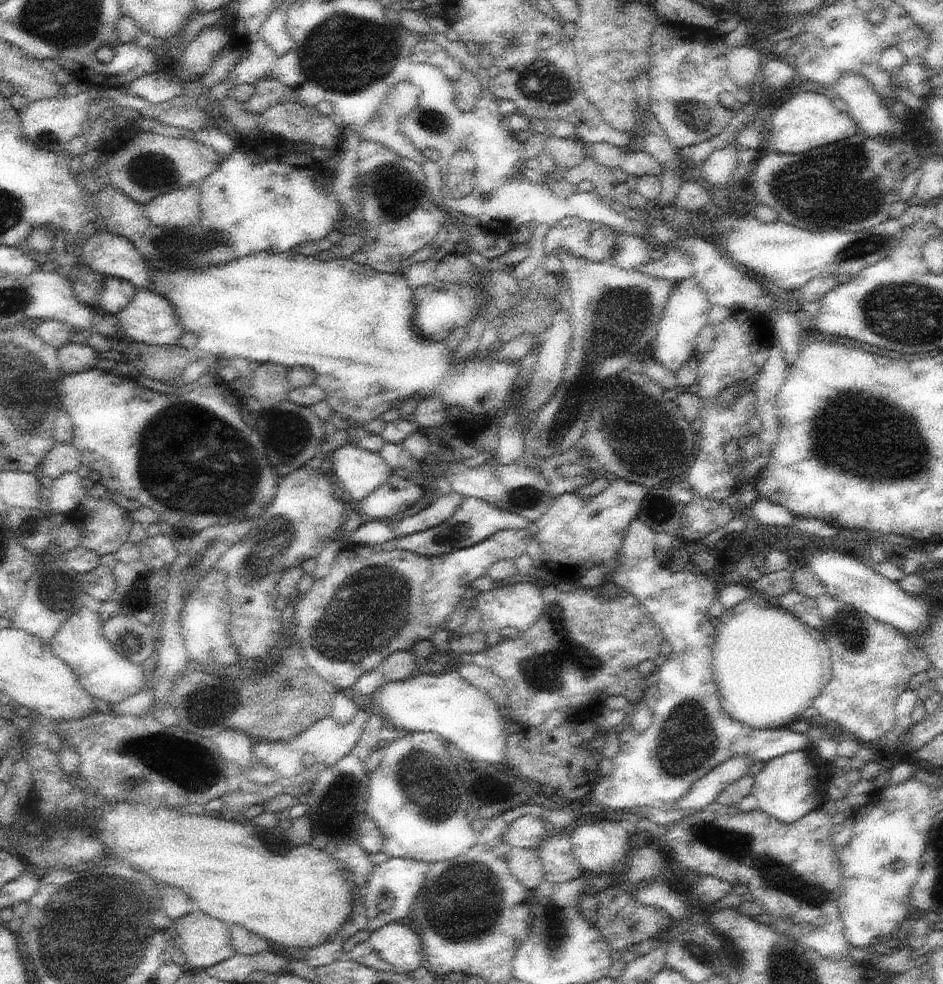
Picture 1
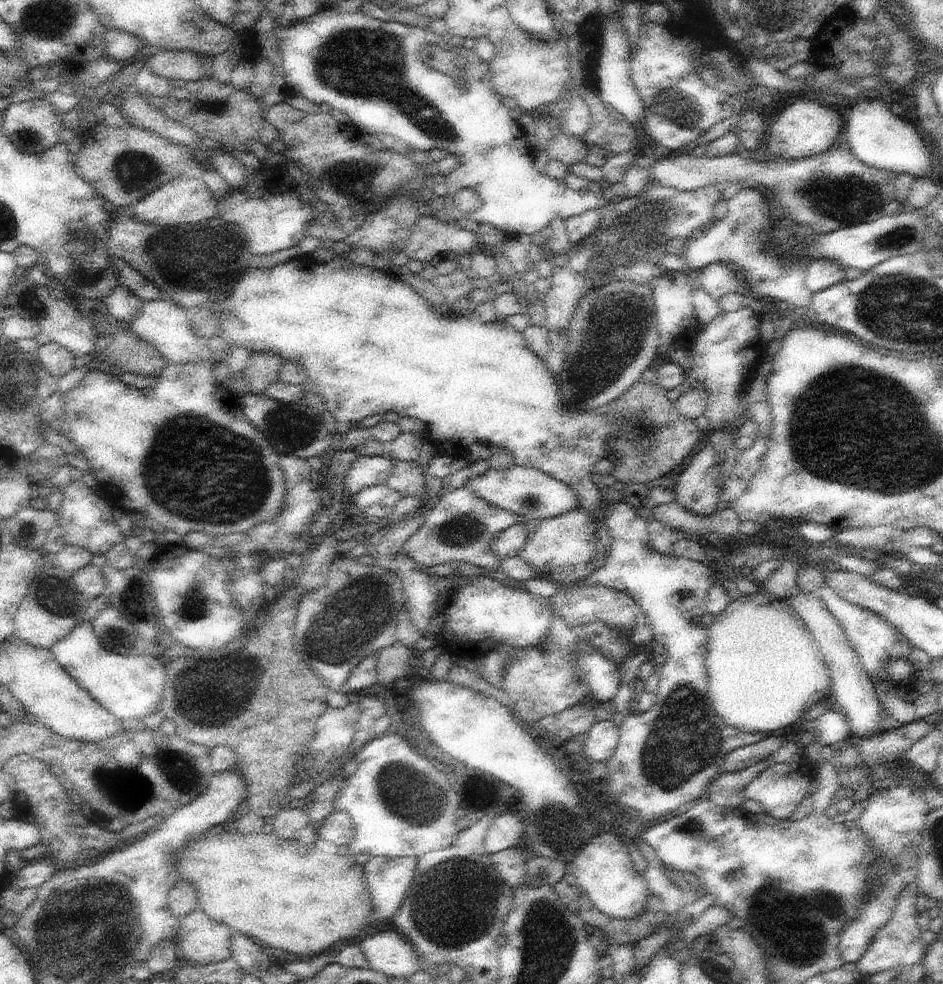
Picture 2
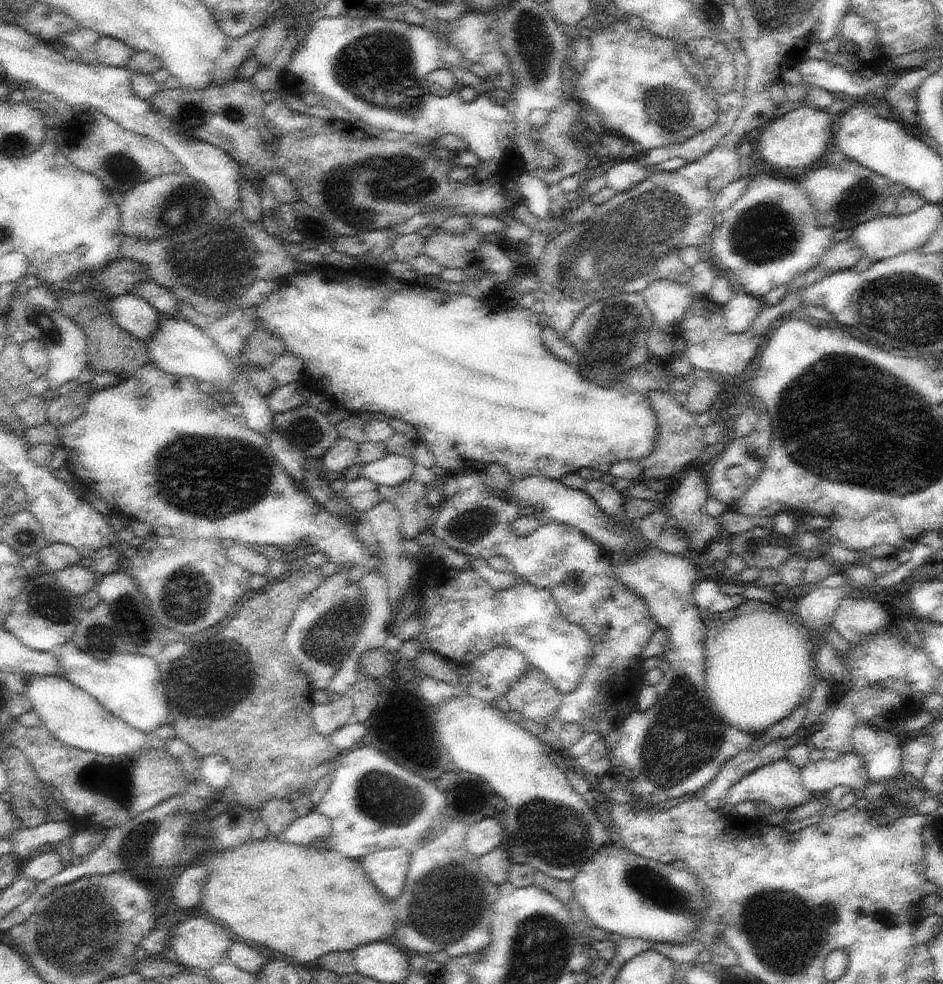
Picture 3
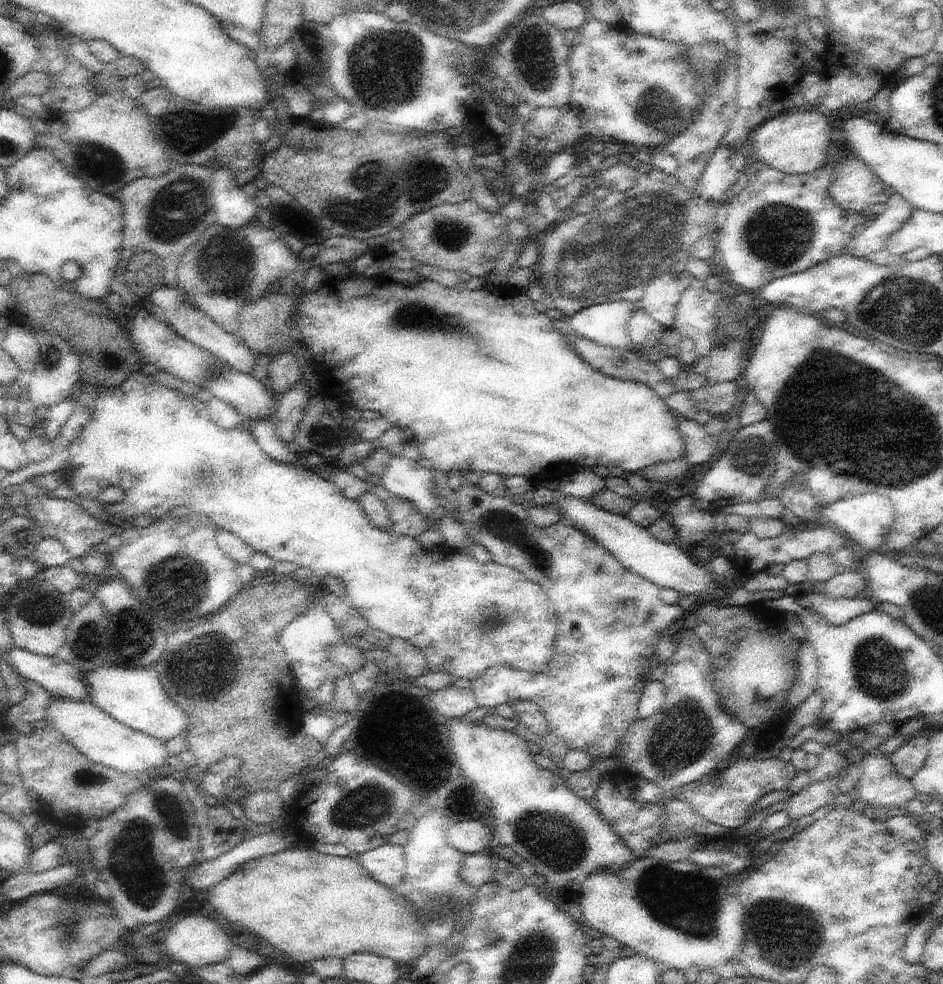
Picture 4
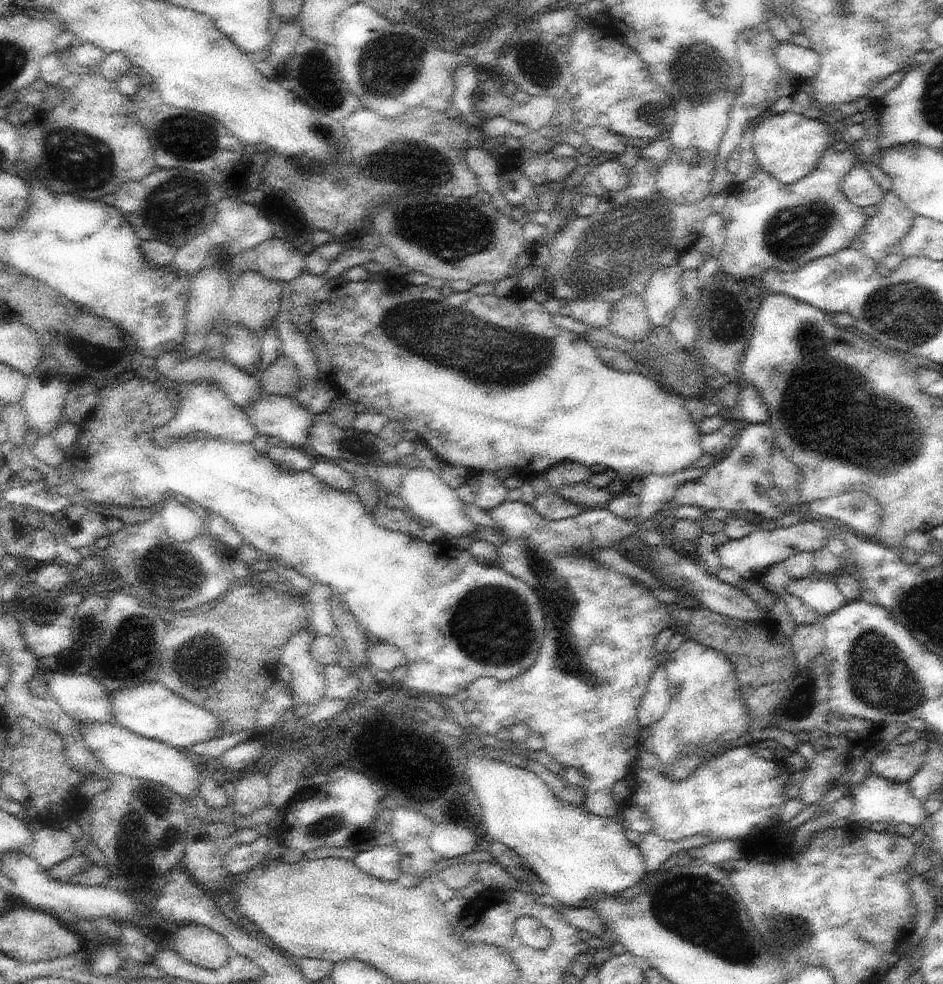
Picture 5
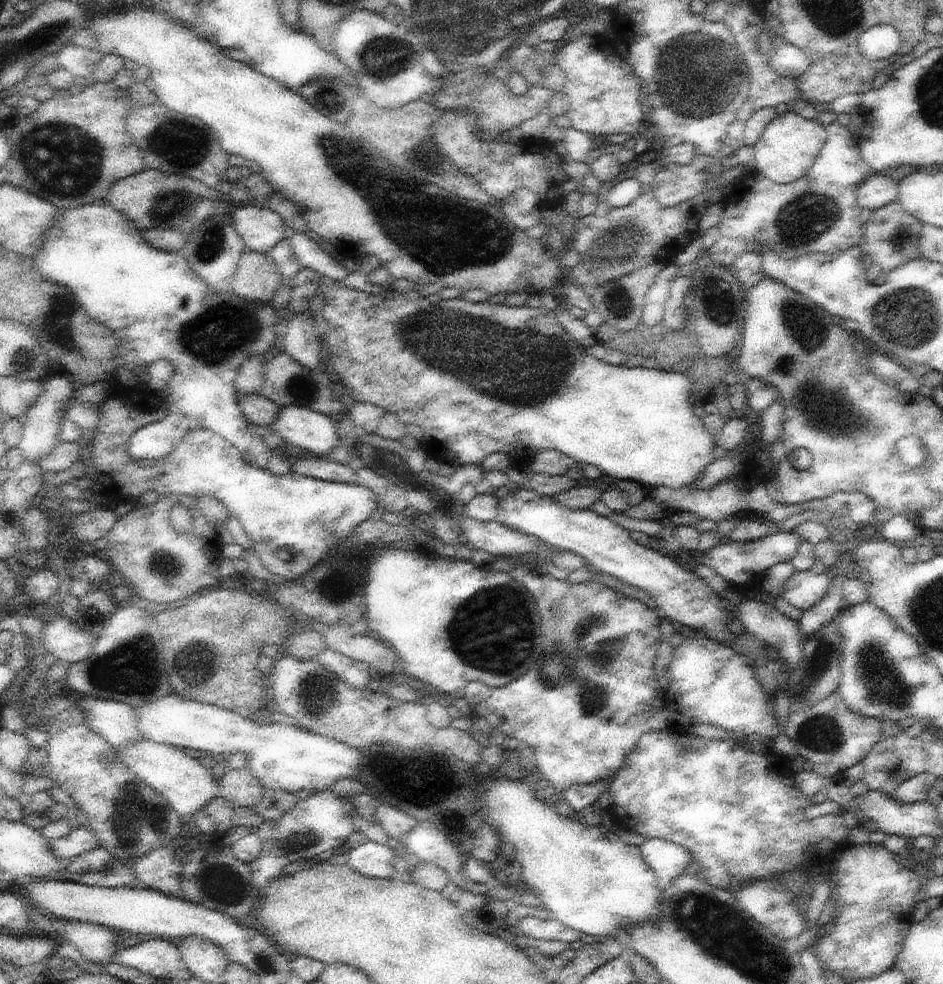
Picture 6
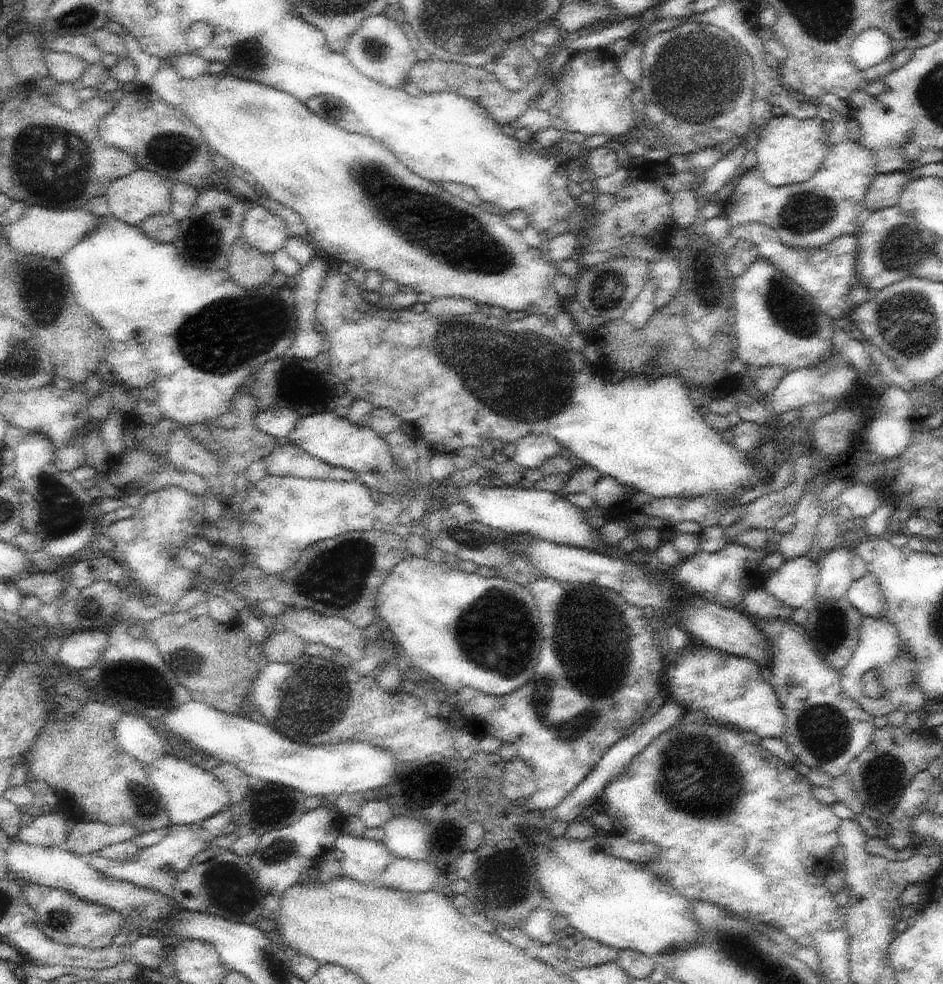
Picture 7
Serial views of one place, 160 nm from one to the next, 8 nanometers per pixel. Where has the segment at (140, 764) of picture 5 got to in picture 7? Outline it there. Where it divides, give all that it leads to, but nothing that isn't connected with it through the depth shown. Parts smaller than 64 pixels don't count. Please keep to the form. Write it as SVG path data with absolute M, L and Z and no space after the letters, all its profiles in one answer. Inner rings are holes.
M169 750L152 764L144 765L150 782L166 803L171 825L200 823L224 808L231 806L229 792L212 771L202 768L198 761L182 758L178 752Z

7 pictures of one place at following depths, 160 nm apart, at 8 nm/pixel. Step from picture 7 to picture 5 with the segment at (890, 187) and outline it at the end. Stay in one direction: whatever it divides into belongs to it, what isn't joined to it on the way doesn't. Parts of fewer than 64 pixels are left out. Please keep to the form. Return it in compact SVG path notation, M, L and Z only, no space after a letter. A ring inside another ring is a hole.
M864 160L855 164L855 167L845 176L842 183L842 192L852 204L857 207L877 206L884 200L885 193L865 168Z

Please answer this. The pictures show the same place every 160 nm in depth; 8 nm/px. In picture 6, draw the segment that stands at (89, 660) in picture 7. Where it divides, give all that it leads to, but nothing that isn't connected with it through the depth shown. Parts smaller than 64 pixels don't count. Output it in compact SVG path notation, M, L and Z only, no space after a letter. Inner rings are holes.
M60 612L52 622L42 628L42 645L39 651L48 650L57 660L80 663L88 659L97 642L96 636L78 627Z

